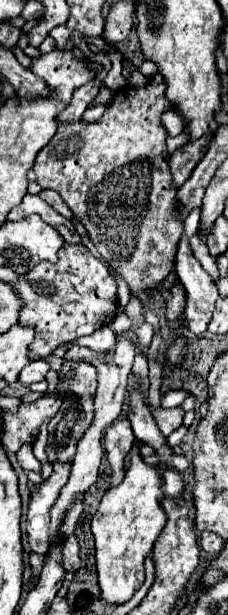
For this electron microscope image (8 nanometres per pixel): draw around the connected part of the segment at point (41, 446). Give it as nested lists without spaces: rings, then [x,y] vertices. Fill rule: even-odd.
[[[45,421],[39,430],[39,435],[37,437],[36,442],[33,444],[33,453],[35,457],[41,462],[41,463],[47,463],[49,460],[47,459],[47,455],[45,453],[45,447],[47,446],[47,437],[49,435],[48,432],[48,423]]]

